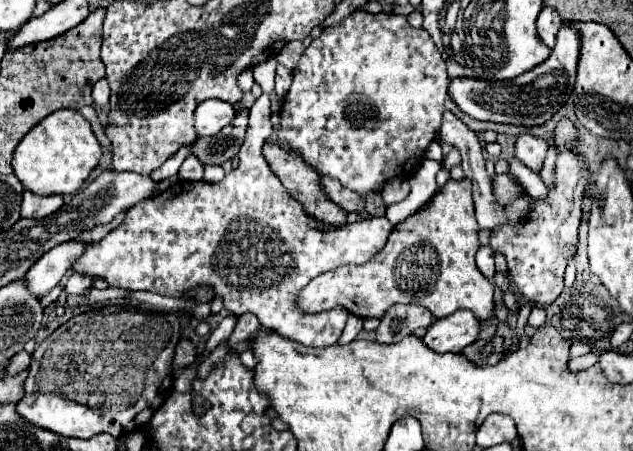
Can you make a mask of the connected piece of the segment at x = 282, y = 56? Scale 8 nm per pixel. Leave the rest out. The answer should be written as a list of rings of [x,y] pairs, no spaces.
[[[304,37],[302,41],[286,43],[286,45],[282,47],[282,51],[276,55],[276,59],[278,59],[278,61],[282,61],[282,65],[286,63],[286,67],[294,69],[294,67],[296,67],[296,63],[298,63],[298,59],[300,59],[300,55],[304,53],[304,49],[306,49],[310,43],[312,43],[312,37]]]

